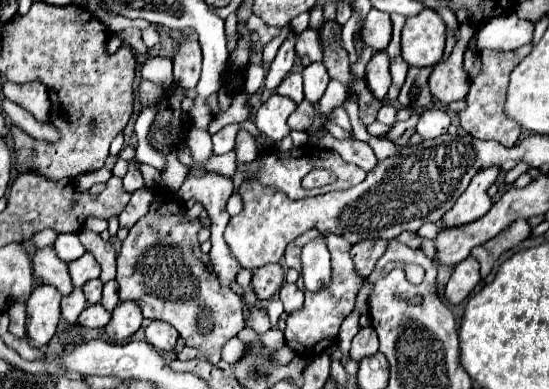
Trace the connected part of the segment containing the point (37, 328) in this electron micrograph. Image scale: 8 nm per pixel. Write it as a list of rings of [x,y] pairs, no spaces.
[[[36,286],[32,296],[28,298],[28,320],[26,334],[32,346],[40,348],[50,342],[60,322],[60,300],[62,294],[54,286]]]

